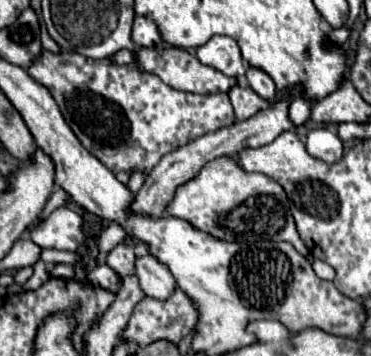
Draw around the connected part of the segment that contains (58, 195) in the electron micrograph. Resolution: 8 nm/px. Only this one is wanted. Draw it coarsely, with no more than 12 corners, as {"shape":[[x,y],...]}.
{"shape":[[56,188],[48,199],[40,218],[46,218],[65,204],[67,193]]}

